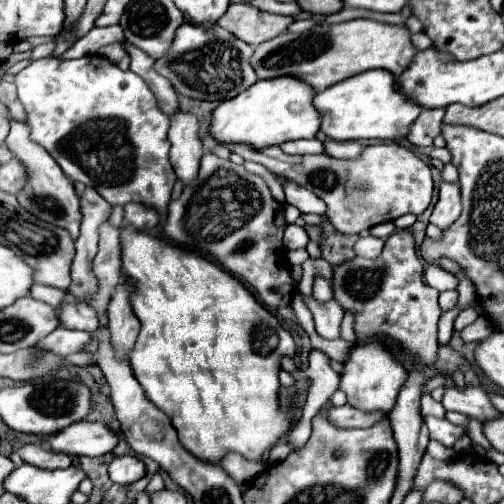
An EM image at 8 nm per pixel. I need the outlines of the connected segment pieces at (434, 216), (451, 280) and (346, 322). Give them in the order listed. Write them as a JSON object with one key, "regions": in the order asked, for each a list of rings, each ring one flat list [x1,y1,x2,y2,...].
{"regions":[[[441,181,439,183,439,199,437,199,437,205,433,207,433,213,431,213,429,221,433,225,437,225,439,229,445,229,447,225,451,225,461,213,459,195,461,195,461,185,459,183]],[[427,267,425,269,425,279,427,279,427,285,431,285,437,291,457,289,457,277,451,275,449,271,441,269,441,267]],[[345,313,341,324,340,337,346,341,355,343,355,331,353,329,353,313]]]}

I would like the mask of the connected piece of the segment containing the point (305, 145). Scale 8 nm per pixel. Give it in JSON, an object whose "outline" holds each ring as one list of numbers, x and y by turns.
{"outline":[[317,137,315,139,291,141,287,145,281,145,281,149,289,155,321,155,321,153,325,153,325,145]]}

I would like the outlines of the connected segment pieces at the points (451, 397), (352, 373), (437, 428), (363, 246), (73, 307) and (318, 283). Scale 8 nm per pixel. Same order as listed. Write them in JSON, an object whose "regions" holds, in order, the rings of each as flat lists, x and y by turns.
{"regions":[[[451,387,451,389,445,389,443,407,447,411,457,411,457,413,463,413,467,417,473,417,481,425,487,421,503,417,503,413,499,413,491,405,491,399,483,387,465,387,465,389]],[[369,341,363,345,355,345,351,349,349,359,343,365,343,377,339,389,345,391,347,403,355,409,389,413,395,407,397,395,405,381,407,381,407,371,403,369,401,361,385,345,377,341]],[[427,417,425,419,427,427,429,427,429,433,431,433,431,439,443,443,445,447,453,447,455,439,459,439,465,431,453,423,449,423,447,419,435,419,435,417]],[[369,235,369,237,361,237,357,243,355,243,355,253,357,255,361,255,361,257,367,257,367,259,377,259,379,257,379,253,383,251,383,245,385,245,385,241,383,239,377,239,377,237,373,237,373,235]],[[85,301,61,303,57,319,59,319,61,327,81,329,81,331,89,331,89,333,93,333,99,325,97,317,95,317,95,311]],[[317,277,315,283,313,283,313,297,315,297,315,301,319,301,319,303,329,301,329,299,331,299,331,283,329,283,327,279]]]}

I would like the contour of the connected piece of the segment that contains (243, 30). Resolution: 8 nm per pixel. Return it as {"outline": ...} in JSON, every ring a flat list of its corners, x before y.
{"outline":[[231,3,227,13,219,19,219,25,227,31,231,31,237,39,259,45,263,41,269,41,271,37,277,37,279,33,285,33,289,25,295,21,295,17,287,15,275,15,259,11,255,7,249,7,245,3]]}

